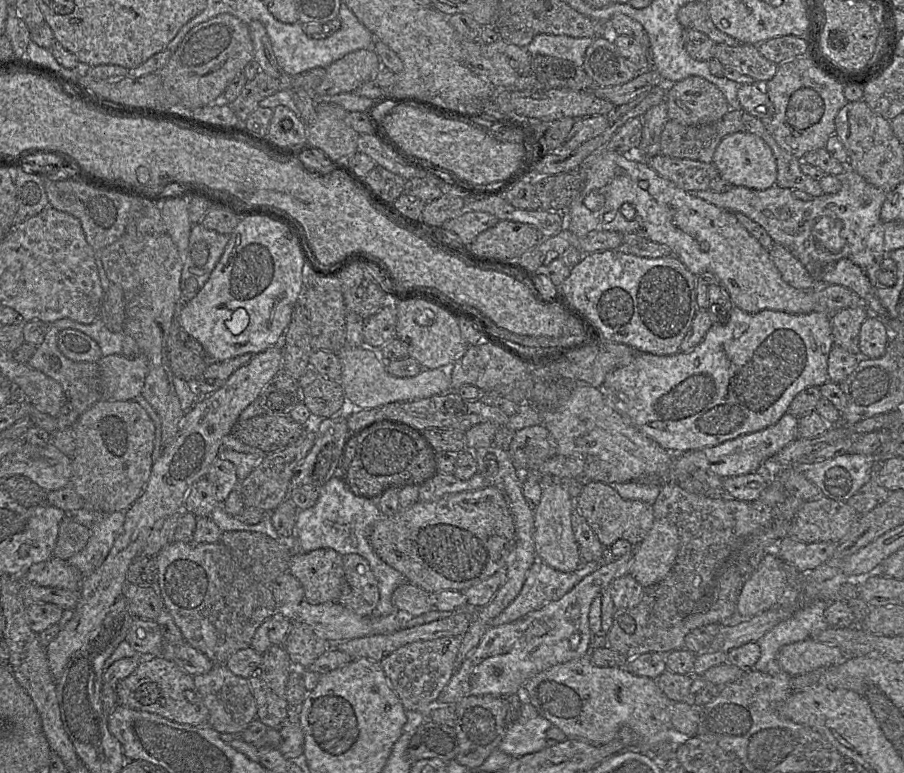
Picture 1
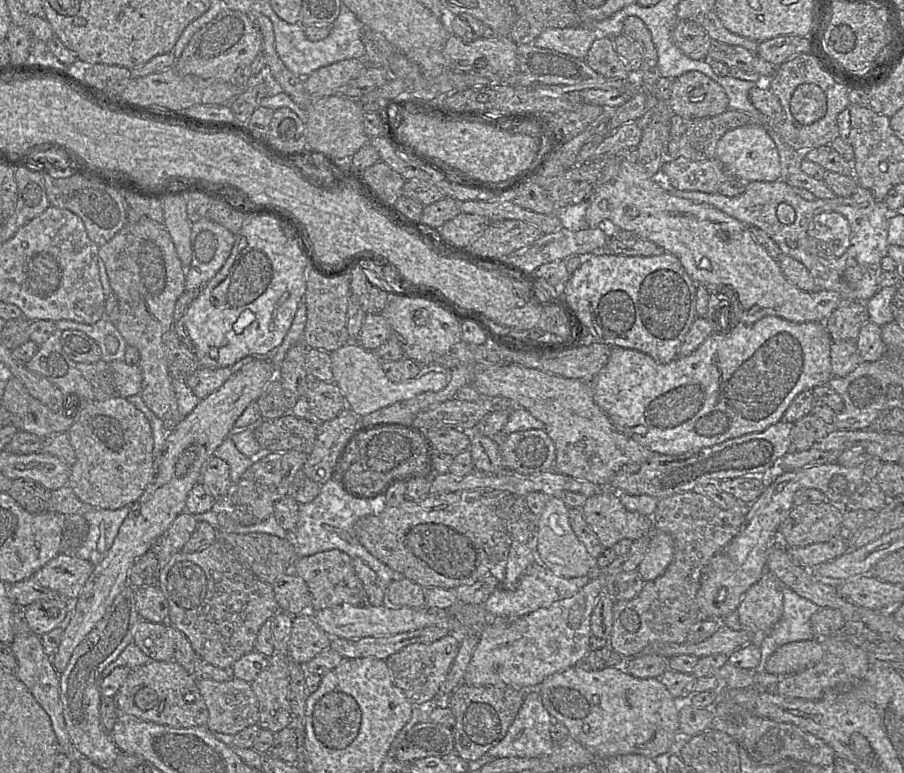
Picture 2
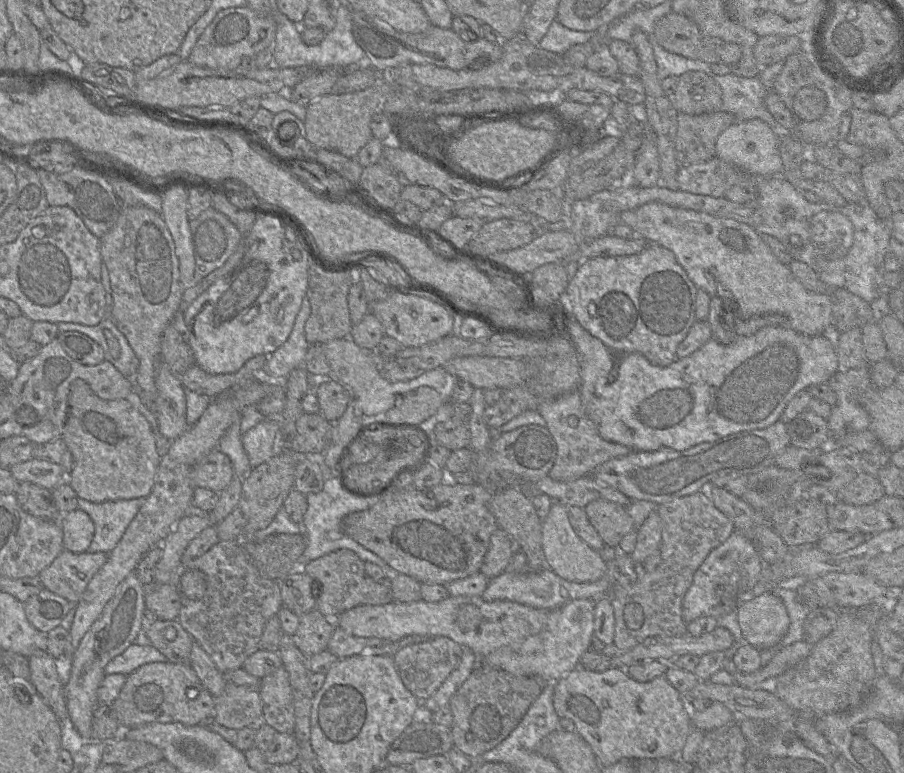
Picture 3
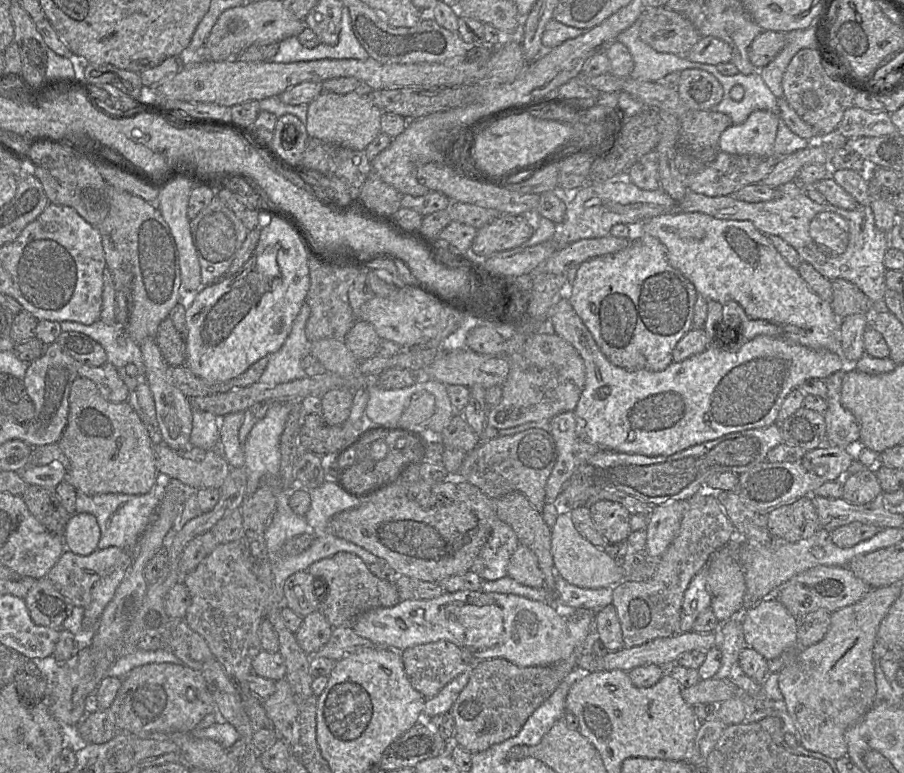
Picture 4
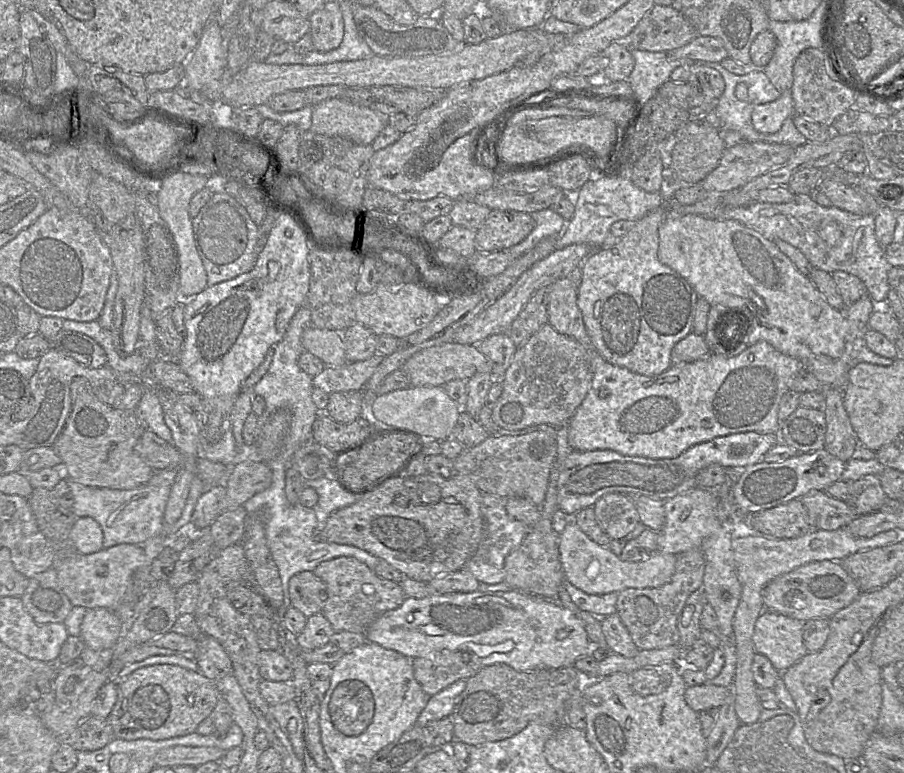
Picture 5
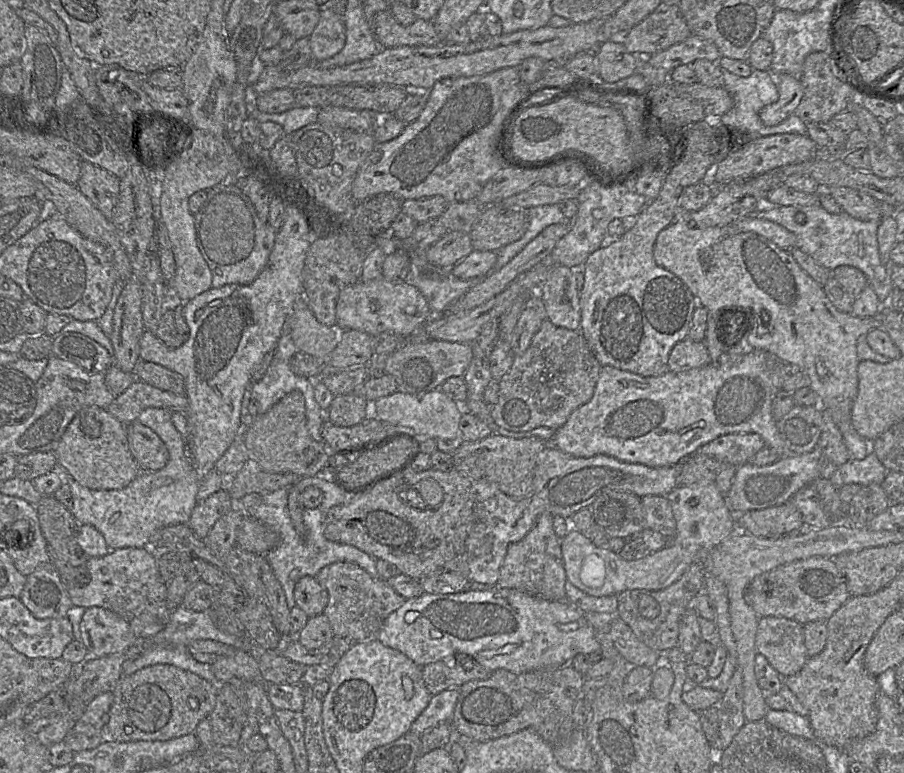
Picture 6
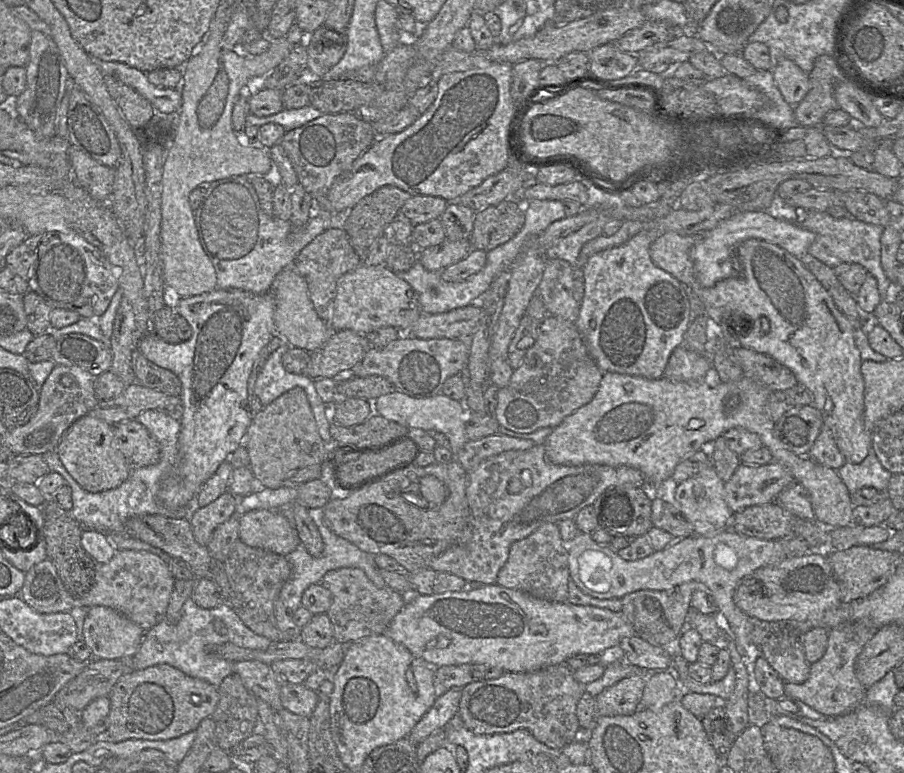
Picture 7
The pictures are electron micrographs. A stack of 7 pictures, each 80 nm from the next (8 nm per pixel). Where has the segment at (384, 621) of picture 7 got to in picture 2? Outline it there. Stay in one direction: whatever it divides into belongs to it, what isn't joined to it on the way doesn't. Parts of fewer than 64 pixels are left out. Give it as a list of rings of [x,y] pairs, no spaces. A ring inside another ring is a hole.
[[[338,549],[299,557],[295,562],[295,574],[307,584],[312,597],[311,610],[317,612],[341,604],[365,605],[366,592],[353,566],[353,558]]]

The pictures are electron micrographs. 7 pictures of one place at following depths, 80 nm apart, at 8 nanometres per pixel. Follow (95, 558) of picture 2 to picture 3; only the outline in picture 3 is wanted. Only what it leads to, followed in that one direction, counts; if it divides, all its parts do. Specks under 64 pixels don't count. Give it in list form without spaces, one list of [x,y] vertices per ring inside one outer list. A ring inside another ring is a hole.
[[[141,497],[93,503],[78,498],[78,509],[86,512],[95,526],[94,536],[87,552],[110,553],[145,501],[146,497]]]

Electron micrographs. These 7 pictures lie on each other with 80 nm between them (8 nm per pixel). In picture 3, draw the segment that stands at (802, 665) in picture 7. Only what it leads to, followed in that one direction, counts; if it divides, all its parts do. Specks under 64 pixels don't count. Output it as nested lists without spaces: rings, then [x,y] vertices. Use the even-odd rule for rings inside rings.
[[[774,590],[752,593],[742,600],[737,617],[746,643],[759,650],[777,644],[790,624],[786,607]]]

